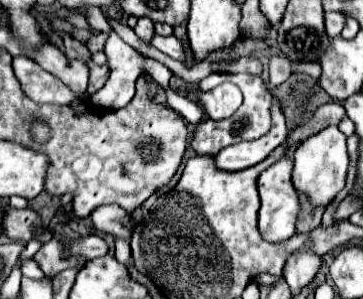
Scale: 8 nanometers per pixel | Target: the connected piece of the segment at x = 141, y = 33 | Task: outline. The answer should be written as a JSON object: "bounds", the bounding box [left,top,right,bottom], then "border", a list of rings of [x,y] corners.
{"bounds":[135,17,155,45],"border":[[[141,17],[141,19],[139,19],[139,23],[135,25],[135,33],[137,33],[137,37],[139,37],[143,43],[151,45],[151,39],[155,37],[153,21],[151,21],[151,19],[147,19],[147,17]]]}

